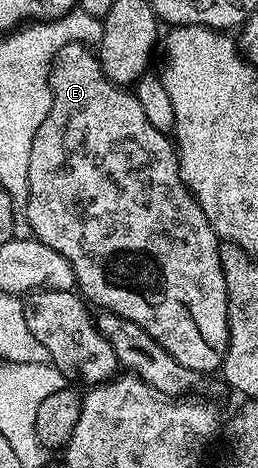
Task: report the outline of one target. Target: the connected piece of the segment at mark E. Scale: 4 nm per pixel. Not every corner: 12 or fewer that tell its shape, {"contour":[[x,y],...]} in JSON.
{"contour":[[91,46],[50,64],[26,221],[91,306],[221,370],[220,238]]}

